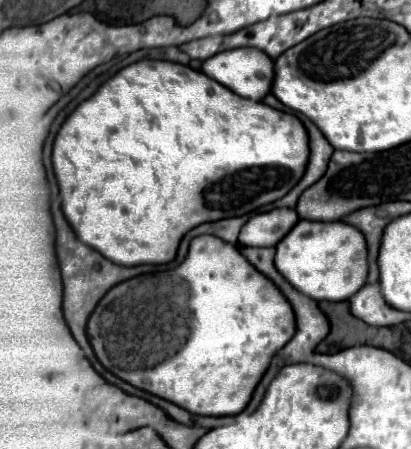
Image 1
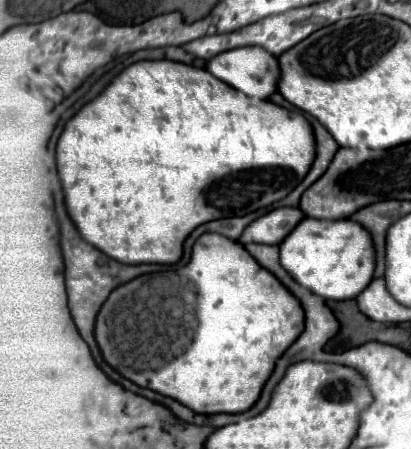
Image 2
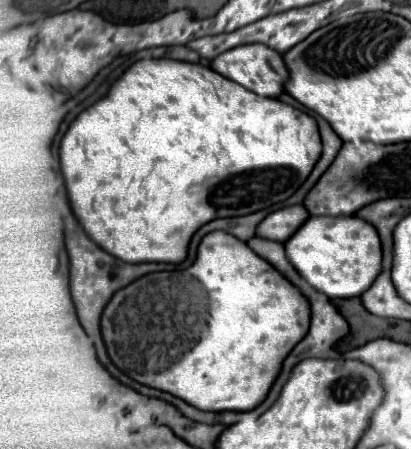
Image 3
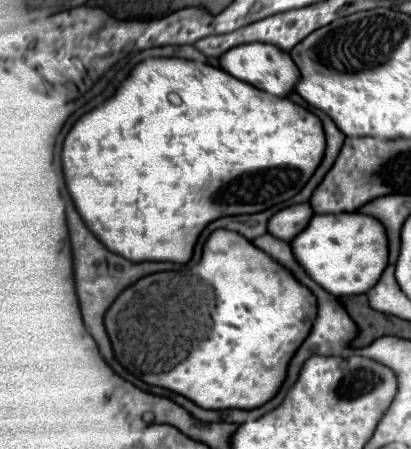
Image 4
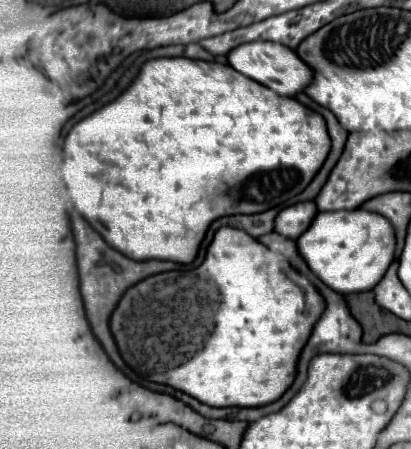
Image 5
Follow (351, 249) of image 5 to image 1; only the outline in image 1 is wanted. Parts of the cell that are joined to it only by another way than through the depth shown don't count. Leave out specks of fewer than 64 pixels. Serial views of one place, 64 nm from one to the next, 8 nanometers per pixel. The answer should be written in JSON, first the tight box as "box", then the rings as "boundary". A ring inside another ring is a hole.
{"box":[276,220,368,302],"boundary":[[[300,220],[276,246],[276,268],[302,294],[314,300],[342,302],[354,296],[368,276],[368,246],[364,234],[344,222]]]}

